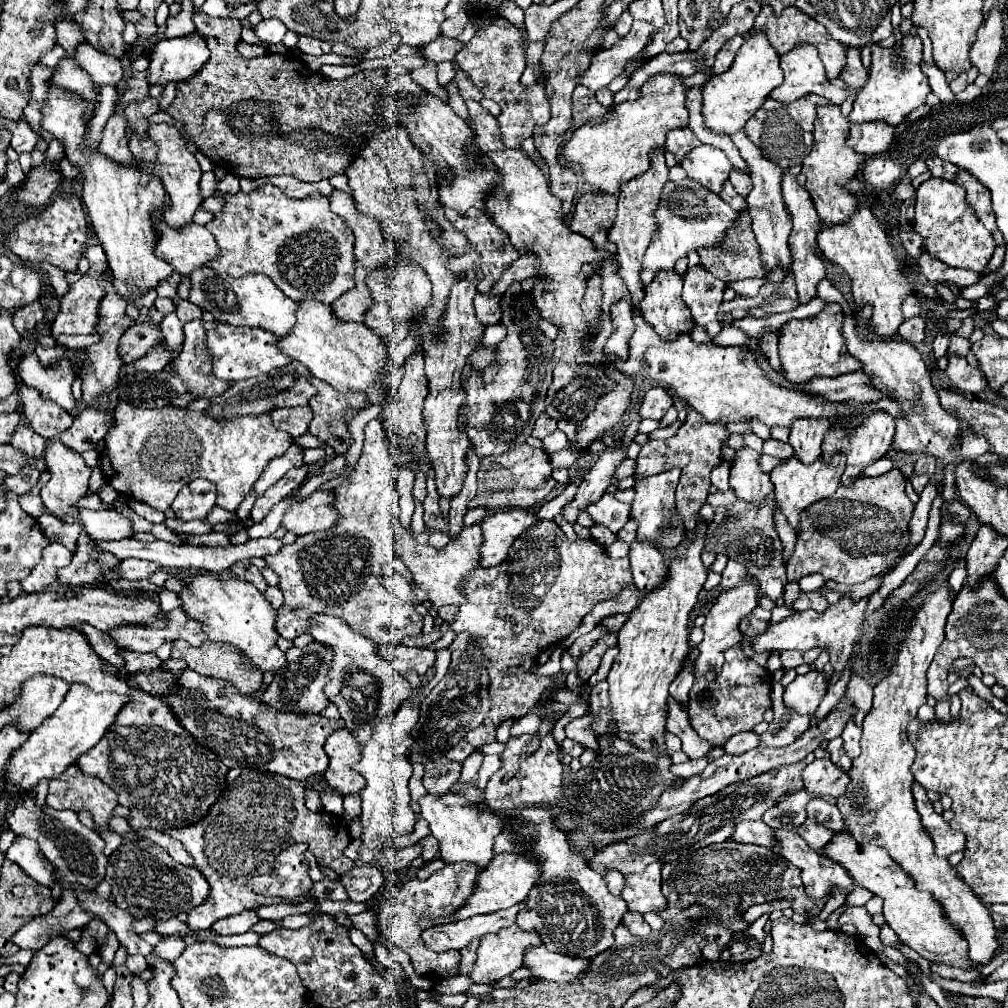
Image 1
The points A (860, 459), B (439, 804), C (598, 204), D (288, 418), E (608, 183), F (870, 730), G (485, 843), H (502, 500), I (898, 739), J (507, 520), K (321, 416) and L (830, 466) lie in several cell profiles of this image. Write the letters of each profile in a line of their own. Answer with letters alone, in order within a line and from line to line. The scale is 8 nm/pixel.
A
B G
C
D
E
F I
H
J
K
L

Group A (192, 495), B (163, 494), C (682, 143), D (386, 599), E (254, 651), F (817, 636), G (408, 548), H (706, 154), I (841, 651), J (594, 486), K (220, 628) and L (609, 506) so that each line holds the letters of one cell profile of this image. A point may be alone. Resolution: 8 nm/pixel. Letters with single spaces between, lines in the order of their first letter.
A
B
C
D
E K
F I
G
H
J
L

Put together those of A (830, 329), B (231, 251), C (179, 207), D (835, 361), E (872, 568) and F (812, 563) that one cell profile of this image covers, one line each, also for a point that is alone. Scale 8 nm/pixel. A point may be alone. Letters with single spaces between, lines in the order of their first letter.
A D
B
C
E F

